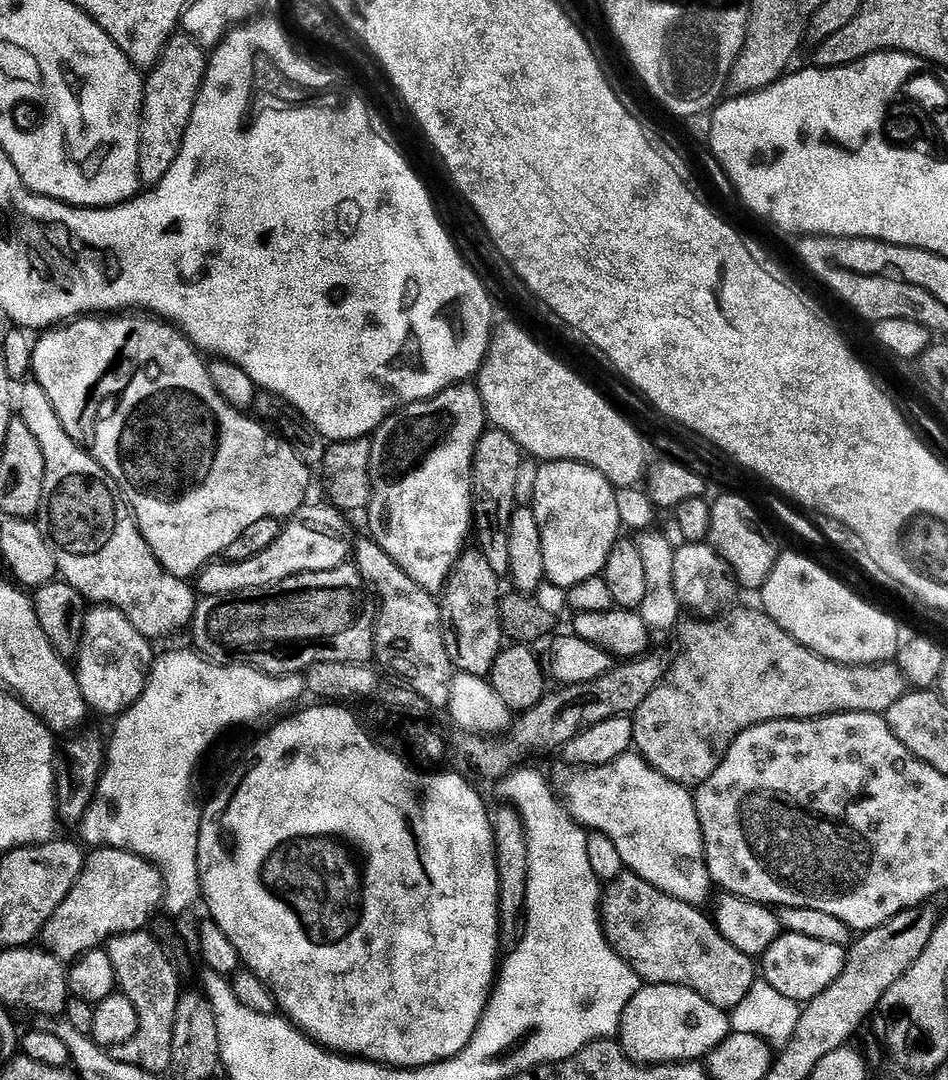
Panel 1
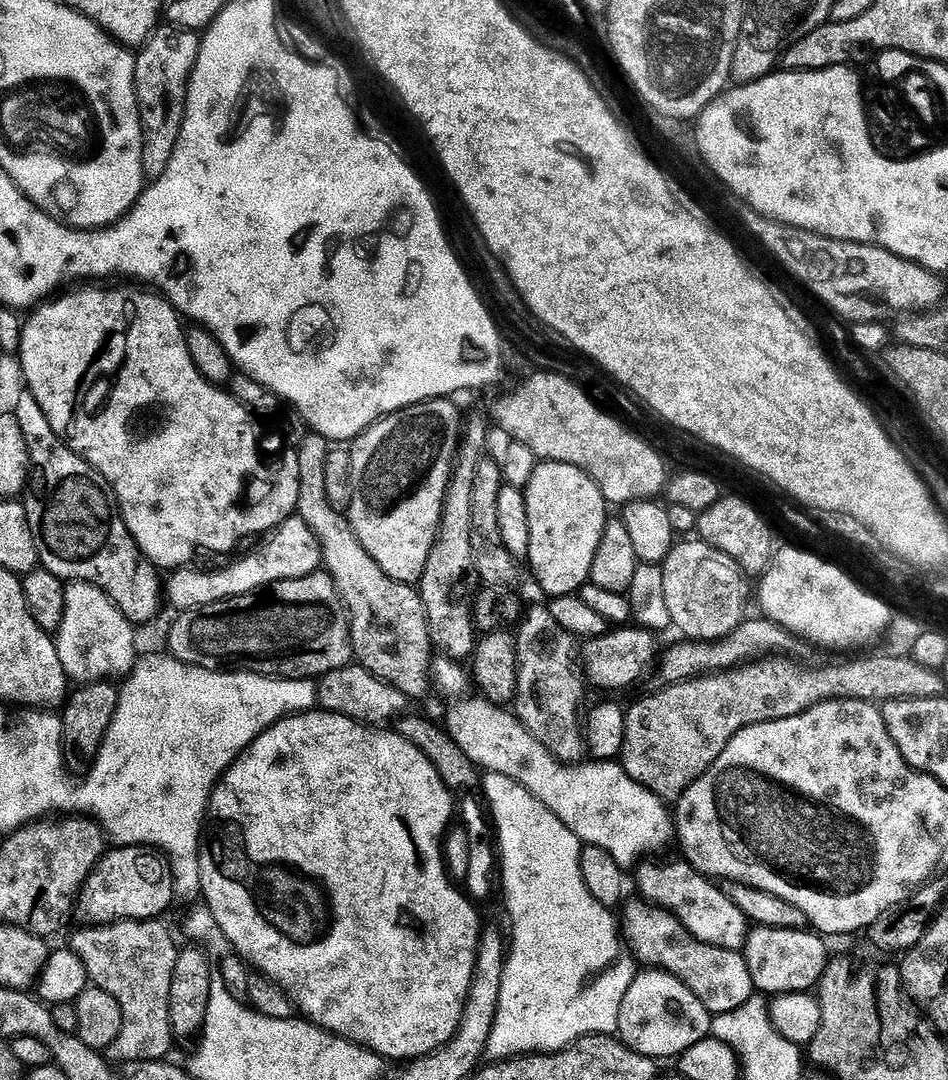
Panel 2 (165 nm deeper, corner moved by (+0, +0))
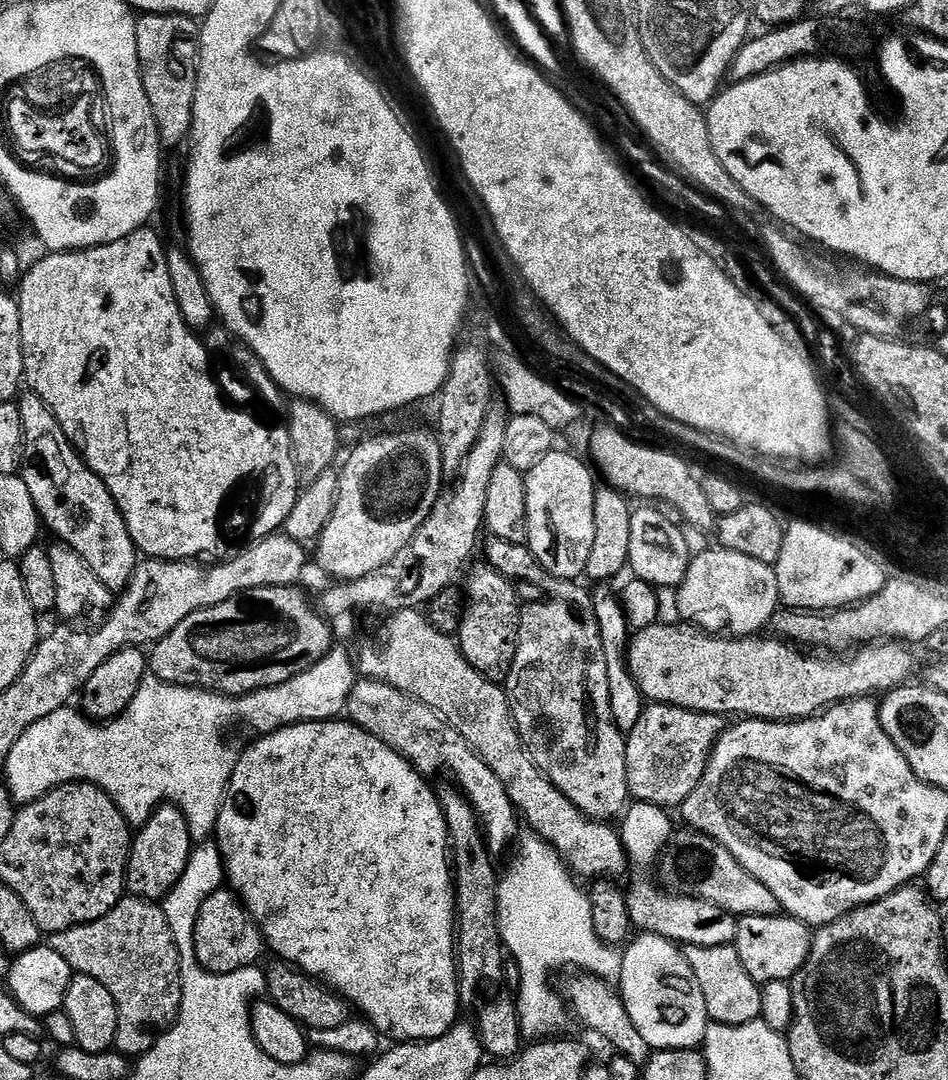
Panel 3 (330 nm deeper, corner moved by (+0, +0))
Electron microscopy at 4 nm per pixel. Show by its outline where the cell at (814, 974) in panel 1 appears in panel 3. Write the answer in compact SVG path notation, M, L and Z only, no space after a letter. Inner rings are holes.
M787 914L774 916L741 916L736 925L735 946L746 974L761 986L783 980L791 981L802 970L812 949L813 933L809 925Z

